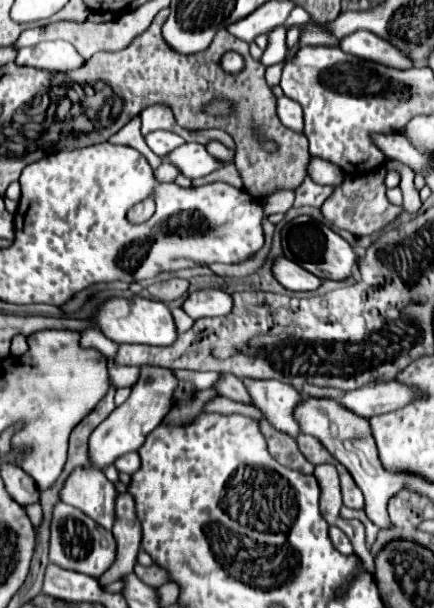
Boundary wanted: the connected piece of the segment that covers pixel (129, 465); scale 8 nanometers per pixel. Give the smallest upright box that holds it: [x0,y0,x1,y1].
[114,452,140,474]

